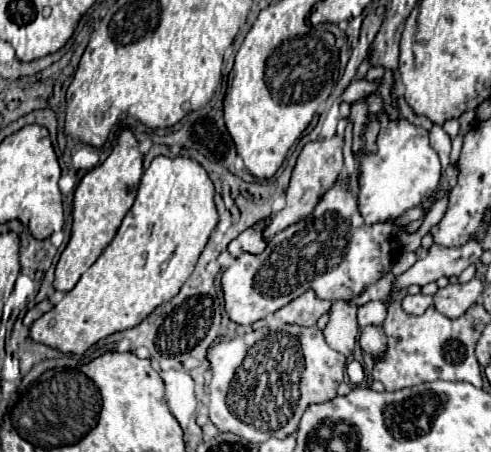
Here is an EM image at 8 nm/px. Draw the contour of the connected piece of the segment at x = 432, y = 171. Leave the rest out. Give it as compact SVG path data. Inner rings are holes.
M371 93L371 95L355 101L351 105L349 121L353 123L353 153L355 153L355 161L359 165L359 197L357 197L357 203L359 203L359 213L367 225L395 221L405 211L409 211L411 207L423 203L425 199L429 199L433 195L433 191L439 187L439 181L441 181L441 163L439 163L439 157L433 151L433 147L429 145L429 131L409 123L407 119L391 121L389 115L385 113L385 103L377 93ZM375 117L381 123L381 129L379 129L379 137L377 137L377 151L369 153L369 151L365 151L363 131L367 129L369 121Z

